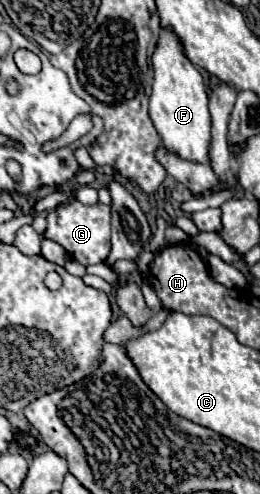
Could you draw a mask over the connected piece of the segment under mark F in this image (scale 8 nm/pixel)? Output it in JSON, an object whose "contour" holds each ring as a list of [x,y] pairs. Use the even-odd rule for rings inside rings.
{"contour":[[[161,29],[161,39],[157,51],[153,53],[153,93],[149,103],[149,115],[159,131],[163,145],[169,153],[179,159],[187,159],[193,163],[209,165],[209,147],[211,147],[211,117],[209,117],[209,97],[203,83],[201,73],[193,67],[193,63],[183,55],[179,41],[171,31]]]}

